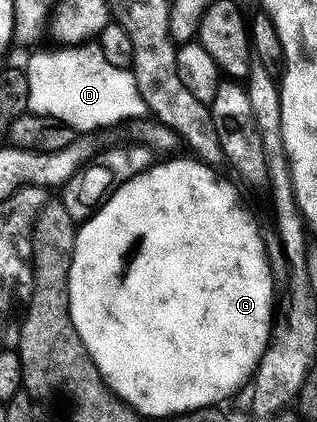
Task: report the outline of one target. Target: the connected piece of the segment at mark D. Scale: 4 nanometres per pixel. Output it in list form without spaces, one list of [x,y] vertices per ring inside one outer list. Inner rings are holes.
[[[97,43],[54,47],[51,53],[34,53],[24,63],[24,70],[28,79],[27,110],[40,116],[50,116],[79,134],[90,135],[95,132],[93,129],[106,129],[109,125],[120,124],[121,121],[126,123],[131,119],[147,116],[148,110],[136,87],[133,72],[129,68],[121,69],[108,63]]]

